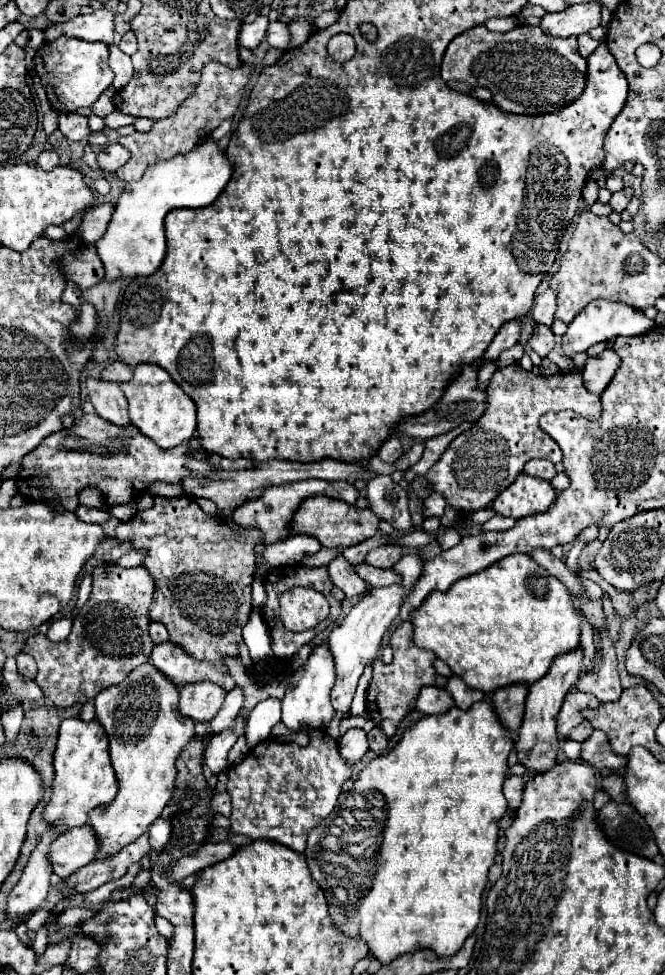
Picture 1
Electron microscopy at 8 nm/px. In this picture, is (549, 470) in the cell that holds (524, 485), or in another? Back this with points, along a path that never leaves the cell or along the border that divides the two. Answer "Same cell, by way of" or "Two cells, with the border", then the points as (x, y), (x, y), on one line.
Two cells, with the border (523, 473), (528, 474), (529, 476), (536, 476), (537, 478), (548, 480), (549, 482), (551, 482)

